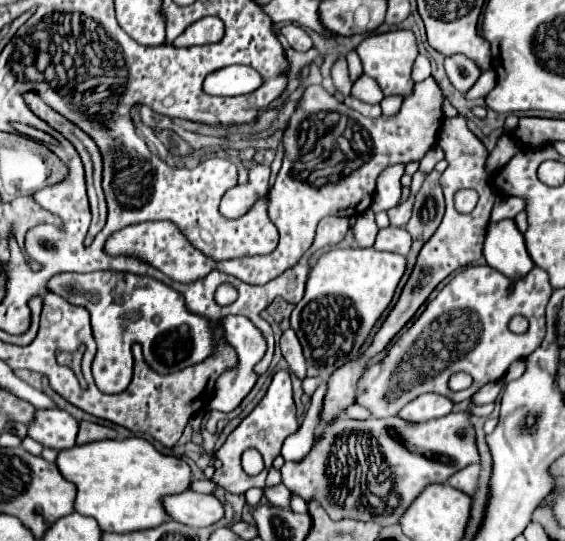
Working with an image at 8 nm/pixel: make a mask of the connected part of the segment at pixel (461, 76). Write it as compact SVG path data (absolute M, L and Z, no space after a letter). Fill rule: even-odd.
M464 54L448 56L444 60L444 68L446 68L446 74L448 74L450 82L454 84L454 88L460 90L462 94L466 94L482 74L482 68Z

